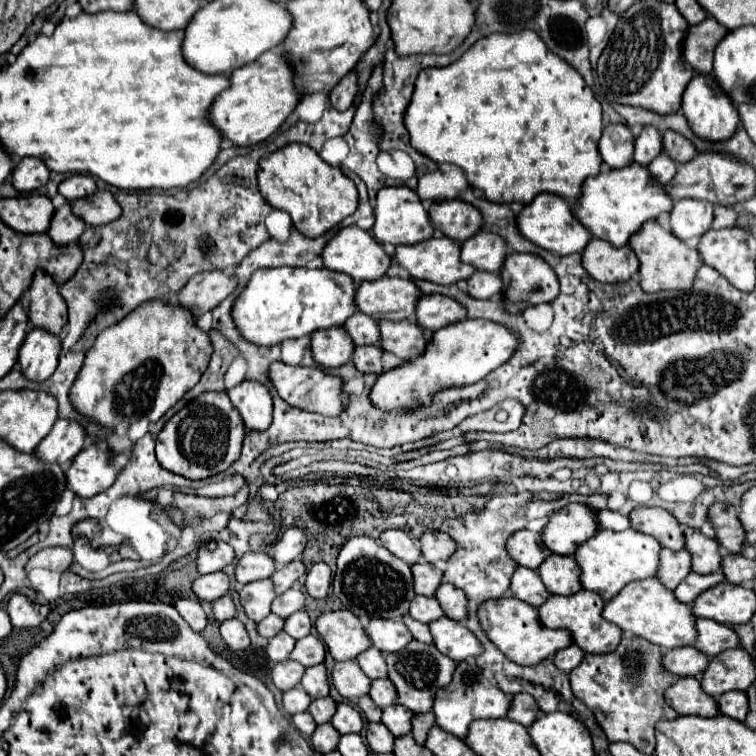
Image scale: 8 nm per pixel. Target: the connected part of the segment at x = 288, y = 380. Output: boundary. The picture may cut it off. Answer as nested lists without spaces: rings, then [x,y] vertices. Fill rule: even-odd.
[[[281,361],[271,365],[269,377],[273,381],[273,387],[277,393],[293,407],[309,411],[309,413],[319,413],[325,417],[339,417],[345,411],[345,399],[343,399],[343,379],[337,375],[329,375],[319,367],[291,367]]]

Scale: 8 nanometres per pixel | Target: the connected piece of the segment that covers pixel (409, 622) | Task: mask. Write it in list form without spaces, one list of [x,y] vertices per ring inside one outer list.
[[[403,615],[403,623],[407,625],[407,629],[413,633],[413,637],[417,641],[423,641],[423,643],[431,643],[431,637],[429,637],[429,627],[425,623],[419,623],[415,619],[411,619],[409,615]]]

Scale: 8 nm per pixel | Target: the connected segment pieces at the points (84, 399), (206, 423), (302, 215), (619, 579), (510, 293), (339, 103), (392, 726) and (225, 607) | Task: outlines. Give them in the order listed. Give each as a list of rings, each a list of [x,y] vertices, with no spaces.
[[[151,299],[115,325],[103,329],[85,357],[85,365],[71,389],[73,407],[89,419],[113,429],[119,421],[145,415],[159,421],[207,369],[213,345],[207,331],[197,327],[191,309],[179,303]]]
[[[225,391],[201,393],[197,399],[177,411],[157,437],[157,461],[187,479],[207,479],[229,469],[239,459],[245,437],[245,423]]]
[[[293,143],[261,159],[257,179],[267,203],[275,209],[287,211],[293,219],[295,229],[311,239],[339,225],[345,217],[353,215],[359,205],[355,183],[345,177],[339,167],[327,165],[319,157],[319,153],[309,149],[307,145]]]
[[[629,527],[621,533],[613,533],[613,531],[595,533],[591,539],[583,541],[577,547],[573,559],[577,561],[577,565],[581,569],[581,575],[579,575],[581,587],[595,591],[601,595],[603,601],[609,601],[629,581],[655,577],[657,565],[659,565],[659,551],[661,551],[661,545],[657,545],[657,541],[653,541],[653,537],[649,537],[645,533],[637,533],[635,529]]]
[[[511,253],[503,265],[505,307],[509,313],[523,311],[529,305],[549,303],[559,295],[557,273],[537,255]]]
[[[351,71],[345,79],[341,79],[329,93],[329,99],[331,99],[331,105],[335,109],[349,109],[353,105],[353,99],[357,95],[357,73]]]
[[[395,703],[395,705],[389,705],[383,709],[383,719],[381,723],[395,735],[407,735],[409,729],[411,729],[411,717],[413,717],[413,711],[405,709],[403,705]]]
[[[223,595],[223,597],[213,601],[213,615],[217,621],[225,621],[225,619],[235,617],[235,605],[233,605],[229,595]]]

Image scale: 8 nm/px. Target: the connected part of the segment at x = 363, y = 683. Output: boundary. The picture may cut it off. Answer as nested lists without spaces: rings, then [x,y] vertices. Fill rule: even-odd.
[[[343,661],[343,663],[335,663],[331,681],[341,697],[357,701],[359,697],[369,693],[371,679],[367,679],[365,673],[361,673],[361,669],[357,669],[355,661]]]

